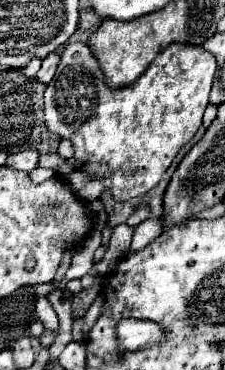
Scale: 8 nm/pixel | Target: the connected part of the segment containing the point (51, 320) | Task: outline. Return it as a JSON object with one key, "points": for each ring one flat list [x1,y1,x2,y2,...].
{"points":[[43,295,37,299,35,303,35,319,41,321,45,325,45,329,57,329,59,321,57,321,57,313,51,307,49,295]]}

